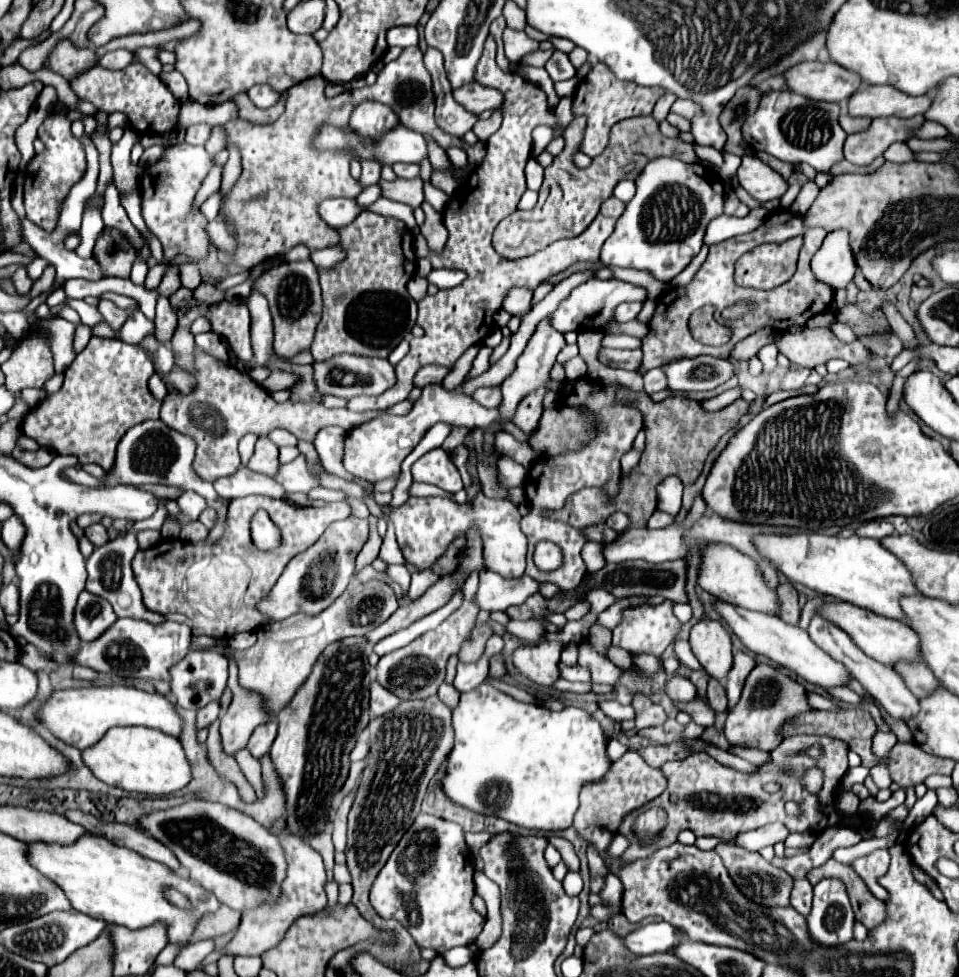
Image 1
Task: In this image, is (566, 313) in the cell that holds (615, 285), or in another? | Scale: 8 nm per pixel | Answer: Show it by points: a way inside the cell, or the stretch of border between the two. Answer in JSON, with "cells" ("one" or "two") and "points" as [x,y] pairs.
{"cells":"one","points":[[587,297]]}

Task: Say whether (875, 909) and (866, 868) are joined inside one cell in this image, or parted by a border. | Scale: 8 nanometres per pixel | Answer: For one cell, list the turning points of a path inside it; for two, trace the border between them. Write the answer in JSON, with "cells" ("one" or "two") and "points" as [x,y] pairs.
{"cells":"two","points":[[851,865],[855,872],[863,879],[872,895],[884,901]]}

